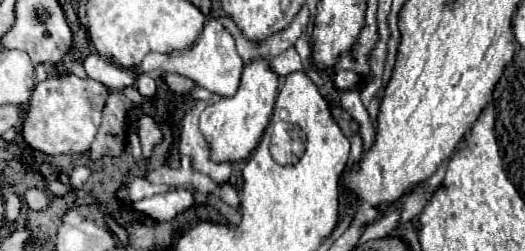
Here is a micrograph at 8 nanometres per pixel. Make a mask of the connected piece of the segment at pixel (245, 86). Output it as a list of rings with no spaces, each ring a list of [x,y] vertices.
[[[265,59],[253,61],[245,65],[241,85],[233,97],[221,97],[217,103],[211,103],[205,107],[199,119],[199,129],[209,143],[211,161],[235,163],[235,161],[245,161],[251,155],[251,151],[259,145],[261,135],[273,113],[279,81],[281,81],[279,75],[275,75],[269,69],[269,63]]]

